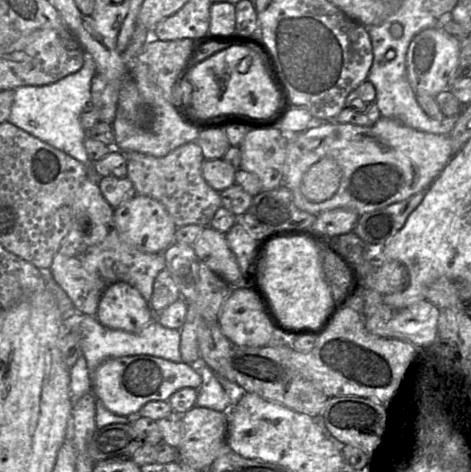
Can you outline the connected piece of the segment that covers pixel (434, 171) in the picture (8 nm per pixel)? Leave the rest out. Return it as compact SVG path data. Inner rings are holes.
M381 116L369 127L327 121L320 127L288 135L283 184L291 190L294 203L301 210L319 215L344 208L360 216L425 191L455 154L448 135L419 131L393 118ZM324 157L332 157L338 163L341 181L330 199L313 203L302 194L301 184L304 174Z

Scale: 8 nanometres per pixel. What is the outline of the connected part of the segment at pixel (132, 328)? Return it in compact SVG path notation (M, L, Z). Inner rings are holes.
M116 282L104 291L96 318L107 328L138 333L154 319L154 312L136 288Z

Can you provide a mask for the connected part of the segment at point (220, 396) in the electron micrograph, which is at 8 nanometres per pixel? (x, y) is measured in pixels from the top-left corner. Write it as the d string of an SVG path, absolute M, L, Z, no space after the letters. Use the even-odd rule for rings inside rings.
M209 366L194 370L202 377L202 383L197 389L196 406L228 413L232 408L232 393L227 393Z

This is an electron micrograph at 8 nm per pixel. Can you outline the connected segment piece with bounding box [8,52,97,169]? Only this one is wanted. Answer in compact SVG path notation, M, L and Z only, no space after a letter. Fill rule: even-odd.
M85 52L84 65L78 72L52 84L16 88L8 121L33 137L65 152L89 169L94 162L89 159L85 149L87 132L80 123L80 116L91 103L91 84L96 74L95 61Z

